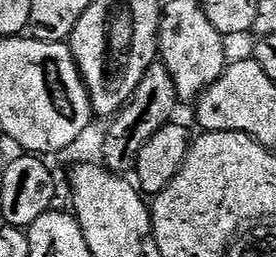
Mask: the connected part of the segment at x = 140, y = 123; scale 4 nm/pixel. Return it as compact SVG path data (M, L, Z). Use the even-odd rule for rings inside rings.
M159 61L152 63L150 69L146 69L146 77L138 81L138 89L134 89L128 104L121 107L120 114L115 116L116 127L110 128L108 136L104 139L103 166L117 173L131 172L135 168L136 155L142 149L142 145L146 145L146 141L150 141L150 137L154 137L158 129L173 122L175 115L172 114L175 113L176 107L178 108L178 100L170 69L166 69L166 65Z

